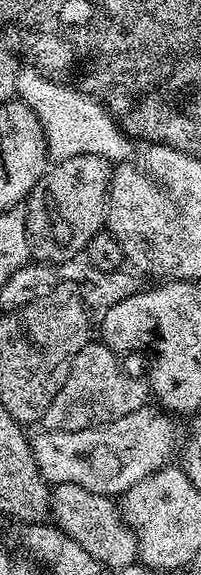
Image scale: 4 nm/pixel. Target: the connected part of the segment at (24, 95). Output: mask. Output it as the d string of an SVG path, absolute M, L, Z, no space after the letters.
M21 68L16 75L16 97L25 101L30 107L30 111L34 111L34 115L38 115L38 123L42 123L42 131L46 135L49 162L74 159L74 155L102 155L102 159L119 163L133 156L133 142L128 134L116 124L116 118L108 112L107 108L99 100L89 96L87 92L79 93L76 89L63 89L62 86L47 81L38 70Z

